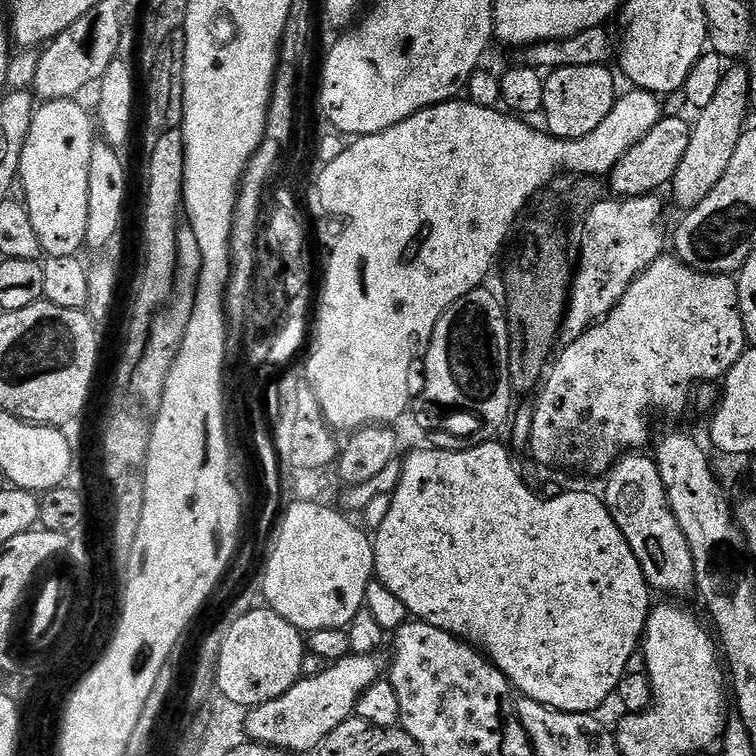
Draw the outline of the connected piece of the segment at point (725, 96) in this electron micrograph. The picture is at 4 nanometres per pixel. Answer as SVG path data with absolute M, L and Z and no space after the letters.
M729 67L725 71L722 86L718 86L710 106L699 109L697 116L700 117L692 124L690 147L686 150L686 158L682 158L682 166L678 166L670 185L673 202L684 208L683 210L697 208L702 198L706 198L706 194L710 194L710 190L714 190L718 182L722 182L722 174L726 174L726 166L730 166L730 158L734 158L734 150L746 131L744 119L750 111L750 78L747 67L739 67Z

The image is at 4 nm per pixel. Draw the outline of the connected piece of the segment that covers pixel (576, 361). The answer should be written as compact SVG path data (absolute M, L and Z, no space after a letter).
M665 254L656 259L654 263L641 274L635 282L622 294L620 302L614 306L614 310L605 316L599 324L593 324L587 332L582 334L572 344L563 345L558 355L551 361L546 373L546 379L539 389L536 404L532 408L532 436L528 440L528 448L532 456L540 464L548 468L565 468L568 472L585 472L588 476L600 476L612 471L616 461L629 450L640 450L648 440L648 411L657 408L660 412L680 412L684 407L688 408L693 389L698 384L708 381L719 381L727 376L728 371L742 358L742 354L749 347L748 335L742 322L742 310L740 309L740 295L736 289L737 281L728 274L713 274L711 272L699 272L690 266L686 266L675 255Z

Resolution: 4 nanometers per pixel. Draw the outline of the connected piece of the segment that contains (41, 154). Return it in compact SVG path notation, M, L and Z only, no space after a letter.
M76 98L43 101L33 111L30 134L26 134L26 146L22 146L18 184L24 187L22 203L28 209L45 257L75 256L86 243L94 120L80 102Z

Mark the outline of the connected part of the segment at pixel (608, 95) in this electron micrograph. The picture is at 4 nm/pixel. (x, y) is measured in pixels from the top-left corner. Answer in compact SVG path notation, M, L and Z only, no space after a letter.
M595 64L554 68L547 73L542 116L548 119L547 131L551 135L557 136L559 140L577 140L586 138L590 130L602 126L602 118L610 114L618 99L616 80L610 69L611 67Z

